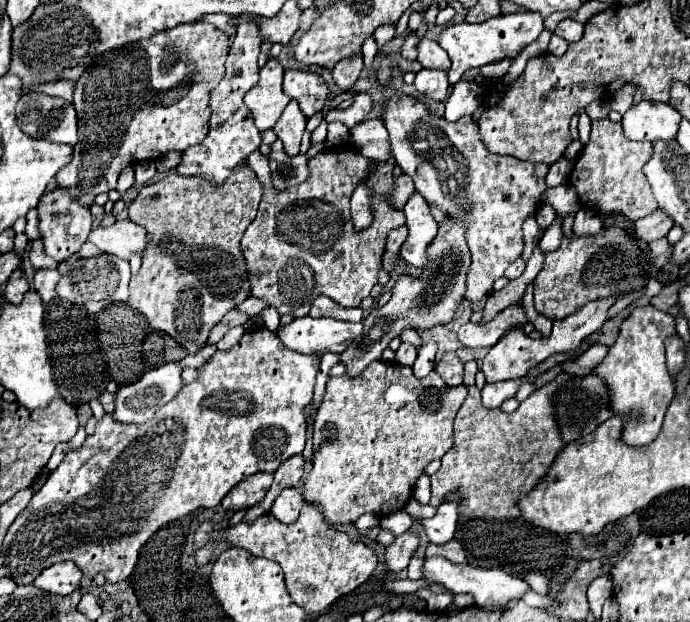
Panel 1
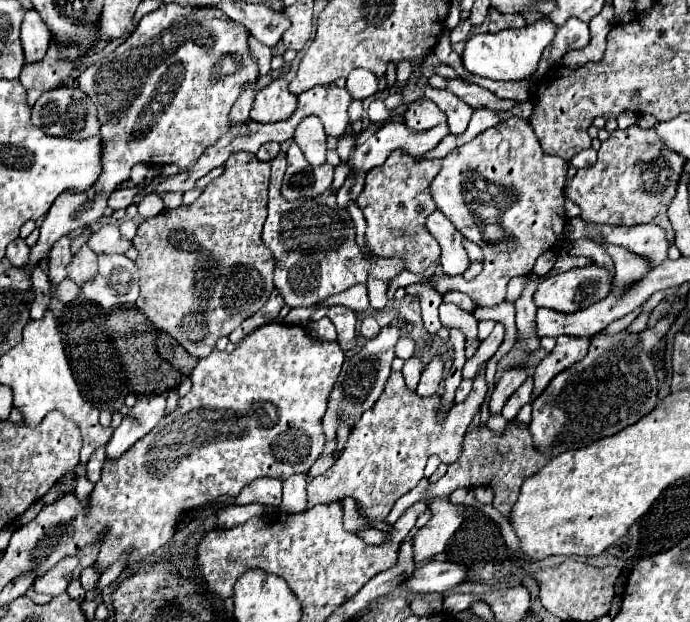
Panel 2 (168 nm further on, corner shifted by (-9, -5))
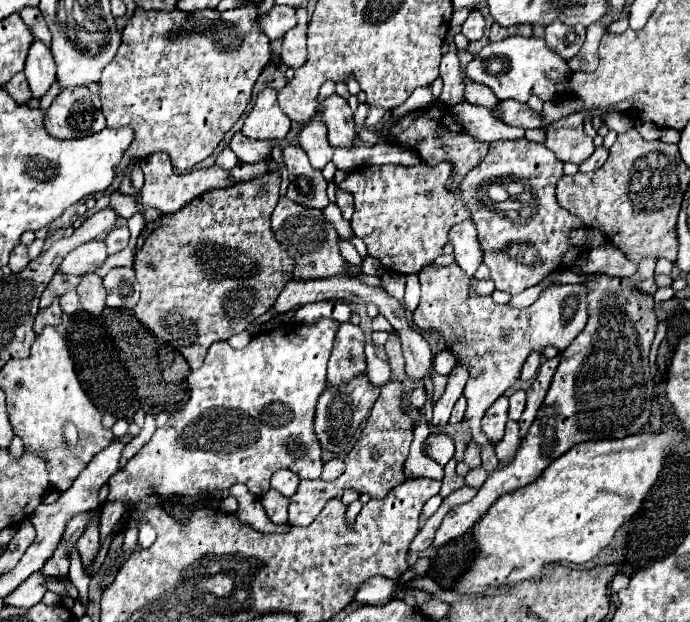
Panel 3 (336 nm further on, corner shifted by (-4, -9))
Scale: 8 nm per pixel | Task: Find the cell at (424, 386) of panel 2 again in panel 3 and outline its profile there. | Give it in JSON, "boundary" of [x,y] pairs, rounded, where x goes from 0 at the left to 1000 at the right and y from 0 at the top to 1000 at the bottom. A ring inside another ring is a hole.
{"boundary":[[[603,621],[603,624],[597,627],[594,640],[591,640],[591,650],[594,650],[594,656],[600,656],[600,659],[612,659],[614,646],[617,646],[617,630],[614,630],[612,621]]]}

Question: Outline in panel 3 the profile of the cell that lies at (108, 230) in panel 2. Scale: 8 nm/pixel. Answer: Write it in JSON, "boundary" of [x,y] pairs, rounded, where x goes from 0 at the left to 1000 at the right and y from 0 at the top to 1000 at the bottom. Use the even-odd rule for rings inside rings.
{"boundary":[[[130,386],[122,389],[119,395],[107,399],[87,424],[87,437],[90,441],[110,441],[119,444],[125,437],[139,434],[142,428],[148,428],[148,421],[154,418],[157,405],[154,405],[154,392],[148,386]]]}

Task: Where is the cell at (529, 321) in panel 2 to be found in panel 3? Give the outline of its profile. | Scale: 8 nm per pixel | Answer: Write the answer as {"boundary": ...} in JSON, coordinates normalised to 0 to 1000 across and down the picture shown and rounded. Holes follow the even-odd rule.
{"boundary":[[[771,566],[771,569],[768,569],[768,576],[762,579],[759,592],[757,592],[757,605],[754,605],[754,608],[757,608],[757,611],[771,611],[771,608],[777,605],[780,592],[783,592],[783,569]]]}

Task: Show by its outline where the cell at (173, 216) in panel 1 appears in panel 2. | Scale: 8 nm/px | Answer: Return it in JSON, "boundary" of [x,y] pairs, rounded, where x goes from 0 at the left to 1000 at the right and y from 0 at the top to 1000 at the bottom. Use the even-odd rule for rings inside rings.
{"boundary":[[[343,244],[341,251],[332,251],[332,257],[326,260],[323,267],[323,280],[312,289],[306,289],[291,315],[280,325],[280,328],[262,328],[259,334],[251,334],[251,338],[236,338],[230,341],[228,347],[222,350],[213,350],[210,357],[201,360],[199,367],[199,379],[193,383],[193,395],[201,402],[201,418],[196,421],[199,431],[201,431],[201,479],[199,479],[199,495],[230,527],[230,531],[239,531],[242,537],[248,537],[277,572],[283,576],[297,576],[303,572],[309,563],[312,563],[312,550],[320,543],[320,540],[329,540],[335,537],[355,511],[361,511],[367,502],[372,502],[390,479],[390,473],[396,469],[396,415],[393,415],[393,405],[384,399],[381,386],[378,386],[378,370],[381,370],[381,357],[387,350],[387,302],[390,302],[390,273],[393,273],[393,264],[387,260],[375,260],[370,248],[361,248],[361,244]]]}

